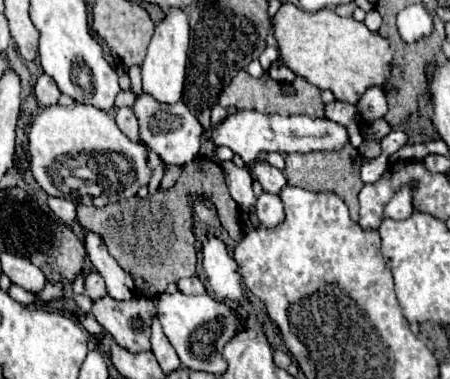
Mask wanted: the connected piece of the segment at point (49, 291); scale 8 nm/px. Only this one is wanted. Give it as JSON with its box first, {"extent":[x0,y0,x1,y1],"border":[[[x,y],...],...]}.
{"extent":[34,282,64,302],"border":[[[46,282],[42,290],[34,292],[34,296],[40,298],[40,300],[46,300],[46,302],[64,300],[64,284],[62,282],[56,282],[56,284],[54,282]]]}

